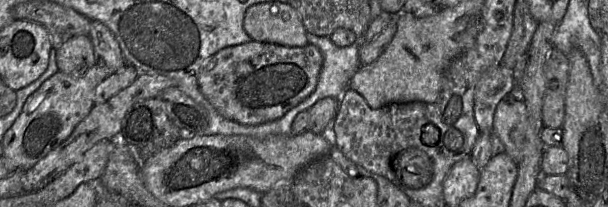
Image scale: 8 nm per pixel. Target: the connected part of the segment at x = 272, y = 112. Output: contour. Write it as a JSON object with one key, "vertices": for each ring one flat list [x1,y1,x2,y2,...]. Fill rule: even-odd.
{"vertices":[[249,42,223,48,203,63,198,75,202,94,225,118,256,125,277,120,305,100,316,88,323,55,315,45,289,47]]}

